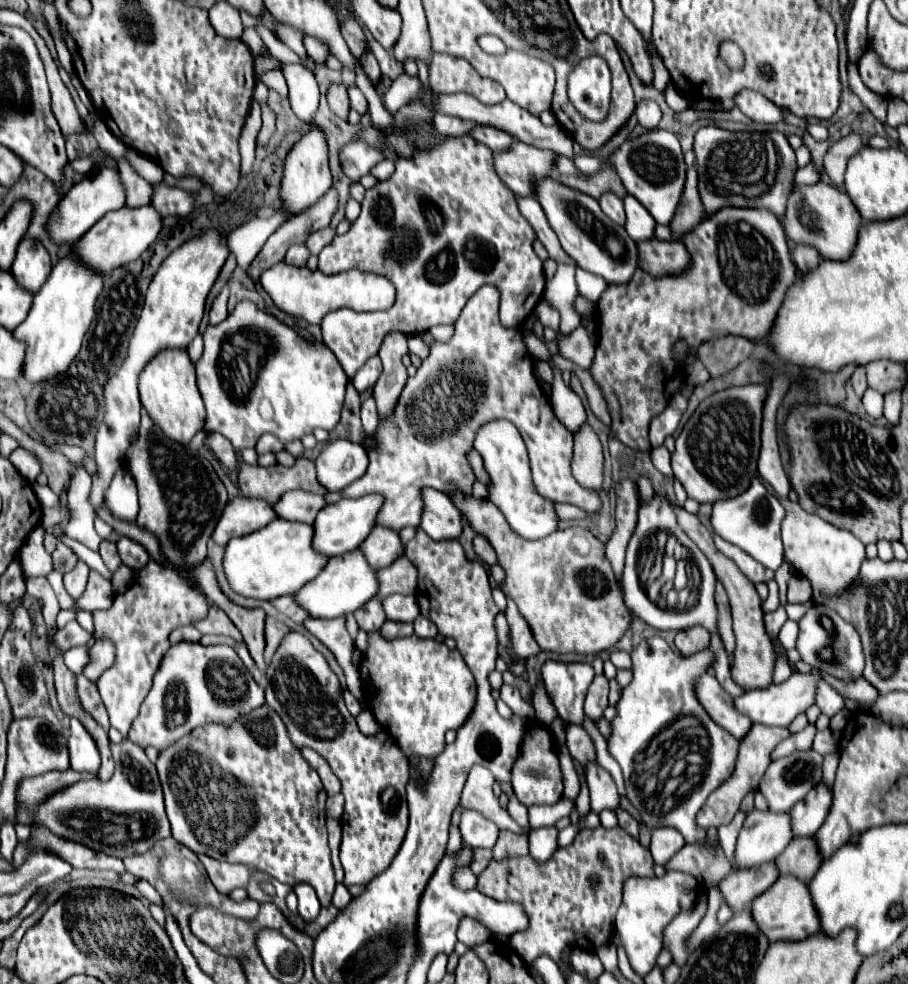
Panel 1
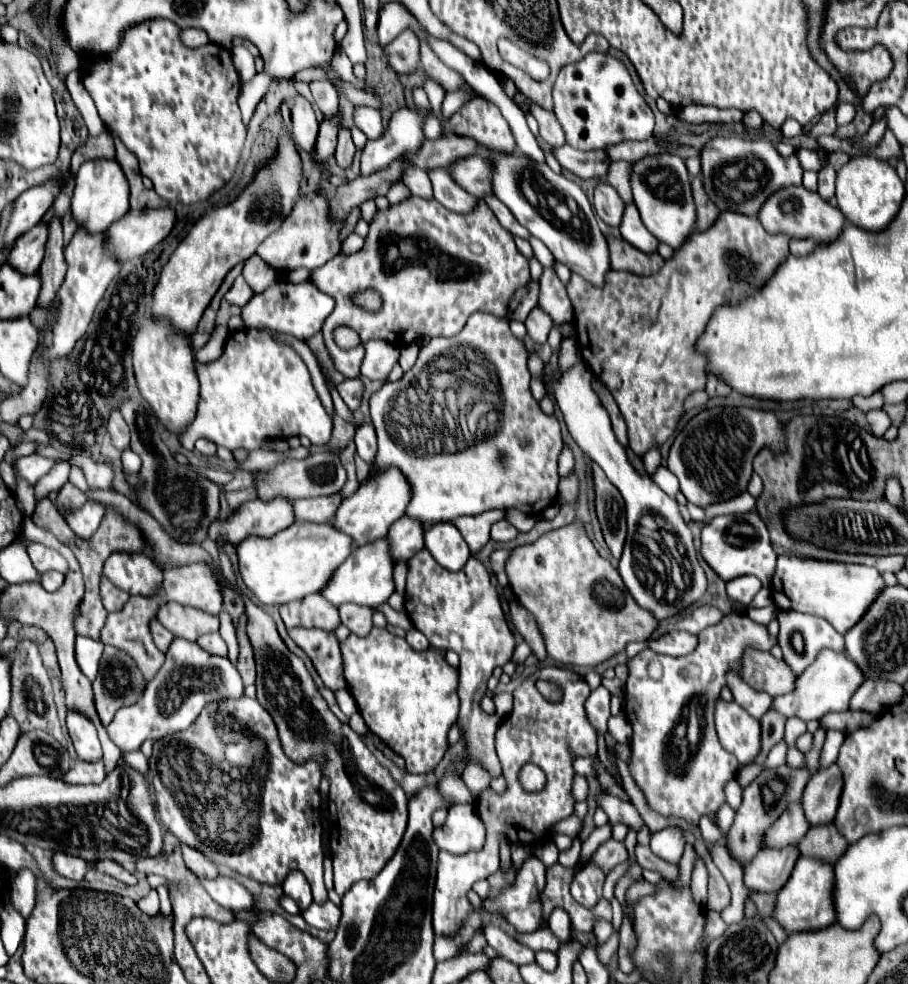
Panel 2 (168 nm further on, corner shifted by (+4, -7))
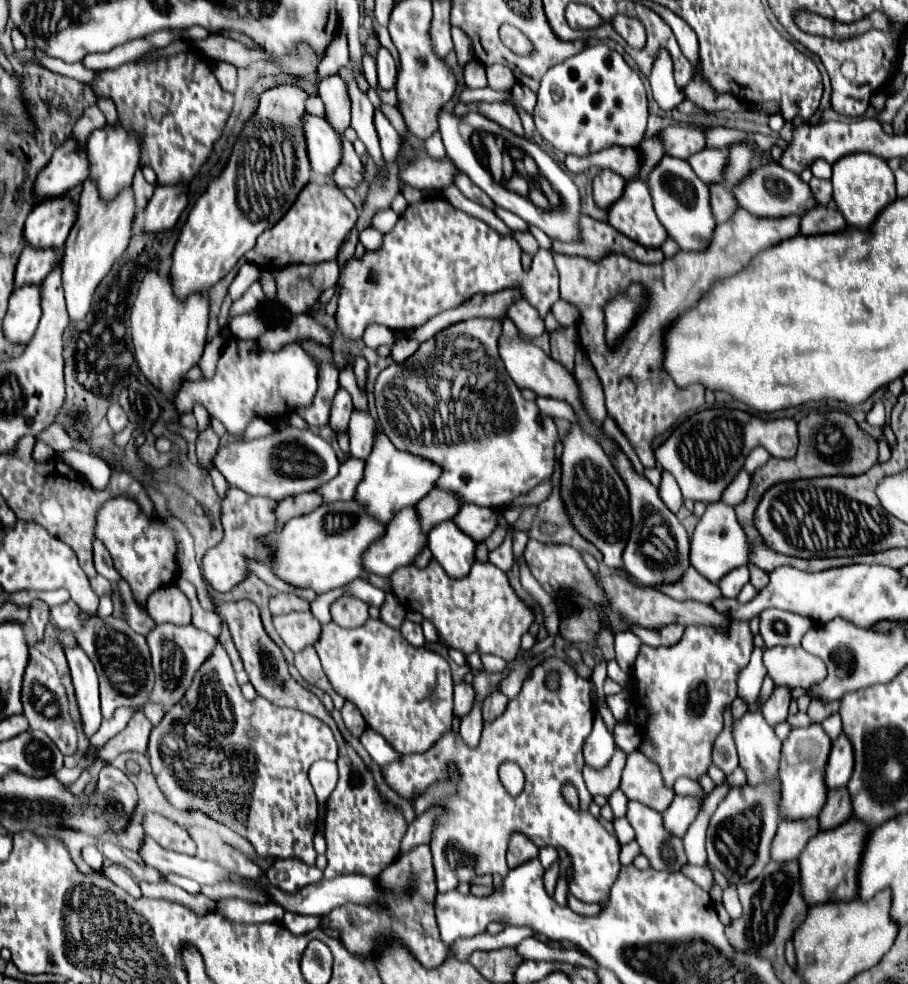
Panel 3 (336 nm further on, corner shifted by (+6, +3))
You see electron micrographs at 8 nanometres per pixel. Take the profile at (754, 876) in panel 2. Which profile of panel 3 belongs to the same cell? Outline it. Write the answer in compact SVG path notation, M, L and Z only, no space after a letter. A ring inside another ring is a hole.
M798 819L798 821L780 821L778 833L772 843L772 859L788 861L796 859L806 843L820 831L818 819Z

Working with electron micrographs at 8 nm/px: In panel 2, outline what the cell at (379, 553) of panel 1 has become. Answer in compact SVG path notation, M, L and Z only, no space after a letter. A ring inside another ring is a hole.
M400 517L396 523L392 523L386 539L388 539L388 545L390 545L392 559L396 563L416 555L424 547L422 525L418 521L408 519L408 517Z

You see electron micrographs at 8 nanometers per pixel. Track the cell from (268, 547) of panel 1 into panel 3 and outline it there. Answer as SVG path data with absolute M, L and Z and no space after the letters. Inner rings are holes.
M354 499L326 503L308 515L290 519L274 535L268 535L274 549L270 567L286 583L326 593L362 577L362 555L384 533L386 525L366 515L366 507L362 507L362 503Z

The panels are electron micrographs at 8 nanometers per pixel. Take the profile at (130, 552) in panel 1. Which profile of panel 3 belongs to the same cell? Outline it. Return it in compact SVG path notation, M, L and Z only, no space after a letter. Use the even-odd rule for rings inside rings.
M94 541L94 543L92 543L92 551L94 551L94 567L96 567L98 575L102 575L102 577L106 577L108 581L116 583L116 581L120 579L120 575L118 575L118 571L116 571L114 565L112 565L112 559L110 559L106 547L104 547L100 541Z

